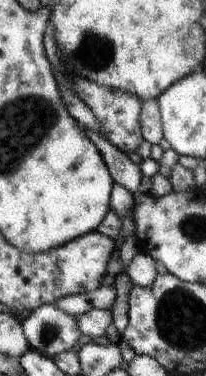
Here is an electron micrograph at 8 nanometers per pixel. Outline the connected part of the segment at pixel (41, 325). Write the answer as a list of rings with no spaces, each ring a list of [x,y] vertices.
[[[53,303],[32,310],[26,318],[21,319],[21,324],[30,348],[38,350],[50,359],[59,353],[75,349],[77,340],[82,335],[75,316],[65,313]]]

